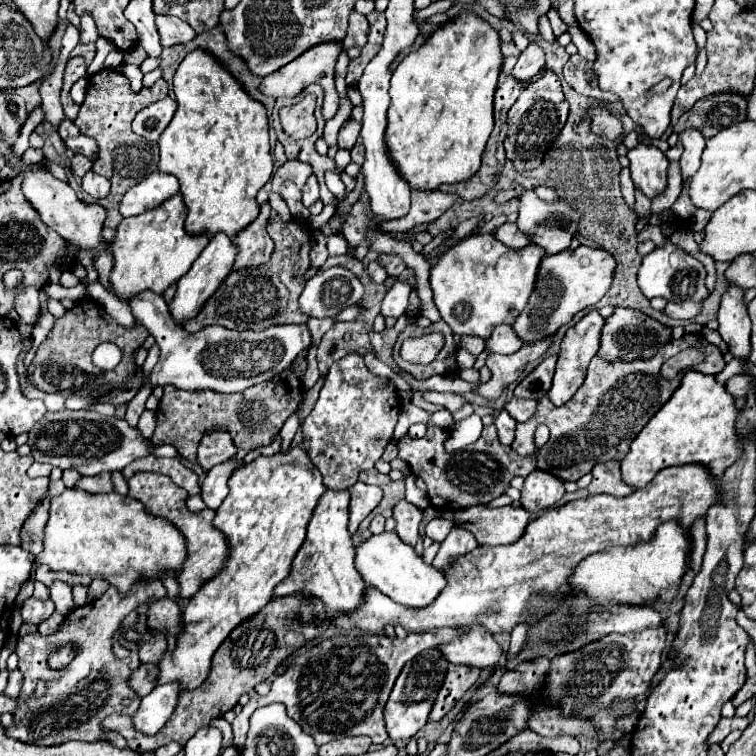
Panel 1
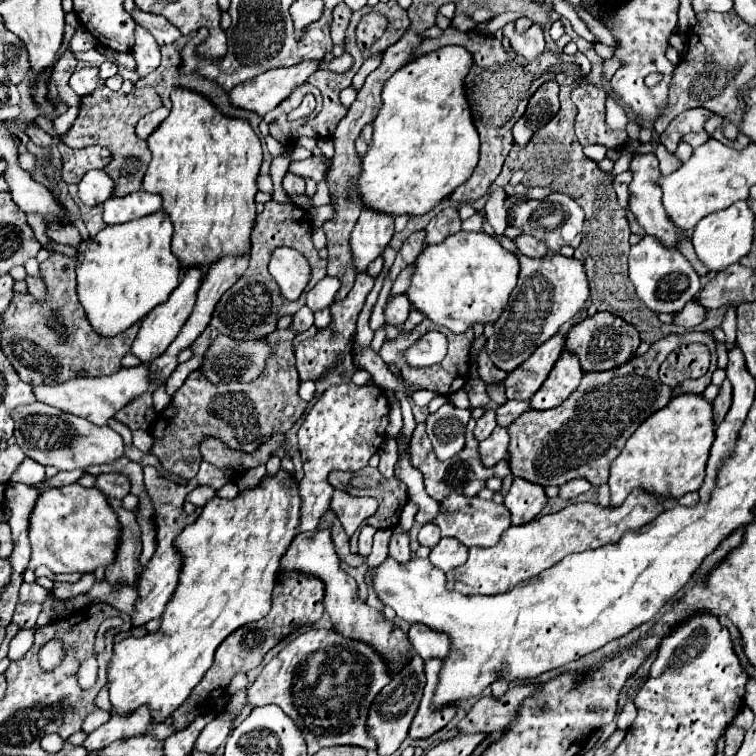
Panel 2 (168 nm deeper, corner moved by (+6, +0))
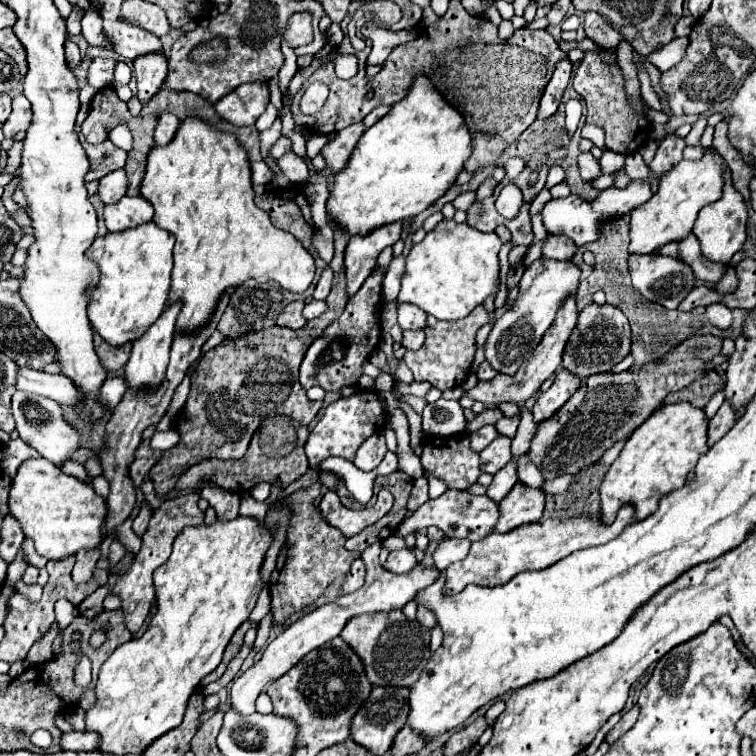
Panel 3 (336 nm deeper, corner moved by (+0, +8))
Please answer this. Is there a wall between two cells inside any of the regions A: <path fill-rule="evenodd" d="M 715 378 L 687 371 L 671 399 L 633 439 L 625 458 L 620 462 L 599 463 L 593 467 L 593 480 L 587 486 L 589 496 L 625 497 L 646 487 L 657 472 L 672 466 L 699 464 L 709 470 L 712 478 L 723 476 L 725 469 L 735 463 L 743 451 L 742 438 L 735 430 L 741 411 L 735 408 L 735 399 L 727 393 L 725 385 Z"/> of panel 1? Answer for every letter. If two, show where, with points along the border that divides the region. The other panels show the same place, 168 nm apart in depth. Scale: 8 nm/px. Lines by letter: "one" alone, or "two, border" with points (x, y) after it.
A: two, border (620, 462), (619, 468), (622, 480), (633, 490)

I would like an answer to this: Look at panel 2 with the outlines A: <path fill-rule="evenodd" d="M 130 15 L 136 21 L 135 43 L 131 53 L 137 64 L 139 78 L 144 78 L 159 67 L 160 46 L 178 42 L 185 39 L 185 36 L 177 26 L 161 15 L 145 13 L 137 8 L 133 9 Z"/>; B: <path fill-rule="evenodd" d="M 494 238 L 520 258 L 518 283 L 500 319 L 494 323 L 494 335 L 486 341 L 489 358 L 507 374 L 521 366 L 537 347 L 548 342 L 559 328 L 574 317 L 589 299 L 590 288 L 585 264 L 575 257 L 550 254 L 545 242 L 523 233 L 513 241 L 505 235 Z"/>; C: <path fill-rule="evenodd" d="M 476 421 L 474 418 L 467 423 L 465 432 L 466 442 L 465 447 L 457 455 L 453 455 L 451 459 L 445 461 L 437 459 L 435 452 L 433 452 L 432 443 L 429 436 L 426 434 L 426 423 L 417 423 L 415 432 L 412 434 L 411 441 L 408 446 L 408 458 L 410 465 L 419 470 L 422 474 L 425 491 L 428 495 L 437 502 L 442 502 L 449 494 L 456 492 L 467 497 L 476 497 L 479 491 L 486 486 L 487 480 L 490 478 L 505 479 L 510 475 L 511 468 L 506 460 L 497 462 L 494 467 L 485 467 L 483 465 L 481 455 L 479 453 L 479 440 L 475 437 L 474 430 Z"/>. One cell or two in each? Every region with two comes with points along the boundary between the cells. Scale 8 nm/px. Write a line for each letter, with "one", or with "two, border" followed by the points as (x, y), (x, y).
A: two, border (136, 23), (138, 22), (160, 45)
B: two, border (513, 241), (515, 247), (526, 256), (538, 258), (547, 253), (549, 254)
C: one

